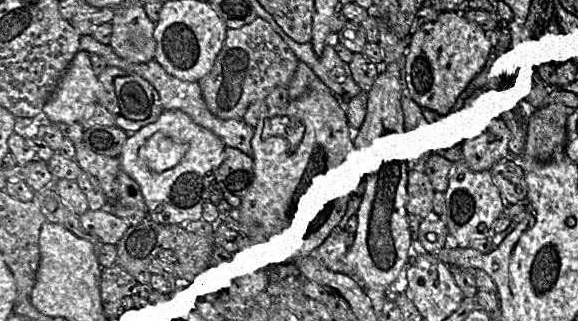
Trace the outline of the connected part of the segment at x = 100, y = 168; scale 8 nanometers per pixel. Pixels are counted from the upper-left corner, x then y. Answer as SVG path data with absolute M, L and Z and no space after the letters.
M83 142L75 144L76 161L85 172L95 176L106 196L107 208L116 217L125 220L129 226L138 225L147 220L147 206L145 204L139 184L127 175L121 168L119 157L107 157L90 150Z

